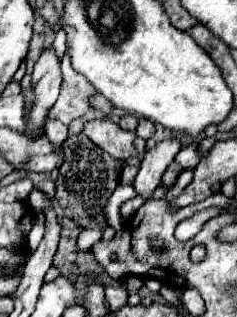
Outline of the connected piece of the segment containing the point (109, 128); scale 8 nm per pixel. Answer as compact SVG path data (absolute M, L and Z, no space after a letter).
M109 118L85 122L83 134L87 138L91 138L91 142L95 146L99 146L101 150L105 150L107 154L111 154L117 160L127 160L127 158L137 156L137 150L133 148L135 132L119 130L119 126L115 122L111 122Z

